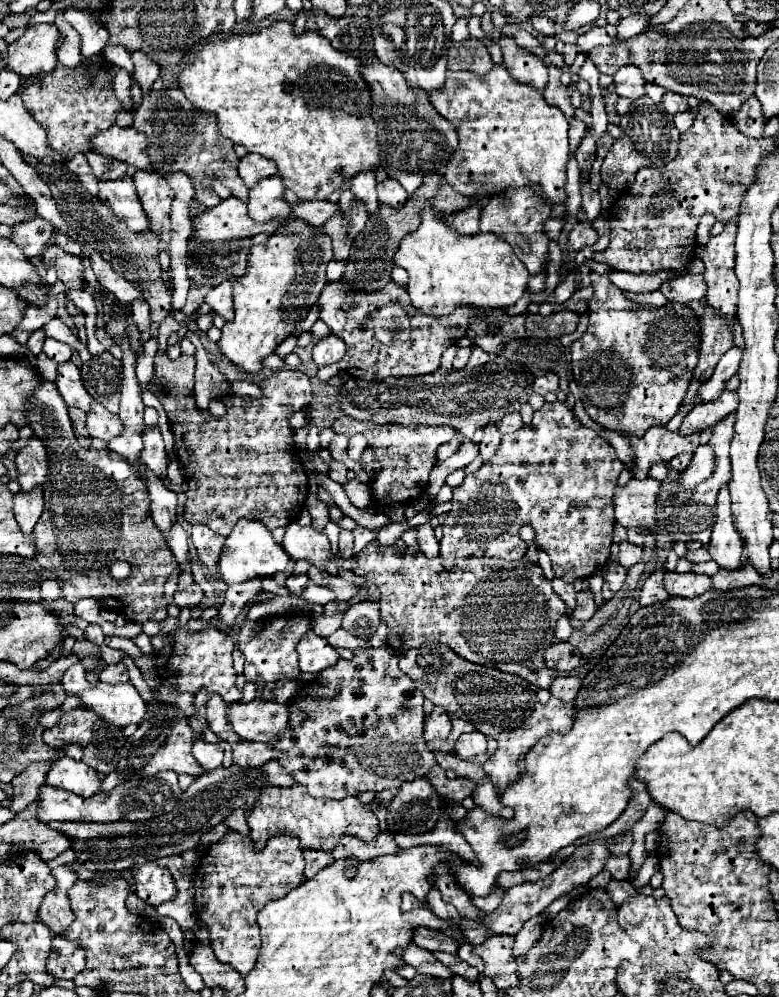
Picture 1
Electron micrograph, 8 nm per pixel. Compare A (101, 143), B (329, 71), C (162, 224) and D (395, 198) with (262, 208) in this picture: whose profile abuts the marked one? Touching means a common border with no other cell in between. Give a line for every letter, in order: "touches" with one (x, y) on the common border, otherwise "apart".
A: apart
B: touches (282, 180)
C: apart
D: apart

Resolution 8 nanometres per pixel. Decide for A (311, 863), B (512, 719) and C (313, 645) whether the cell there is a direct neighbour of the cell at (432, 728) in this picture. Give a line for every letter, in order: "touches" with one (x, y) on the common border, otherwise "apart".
A: apart
B: touches (445, 708)
C: apart

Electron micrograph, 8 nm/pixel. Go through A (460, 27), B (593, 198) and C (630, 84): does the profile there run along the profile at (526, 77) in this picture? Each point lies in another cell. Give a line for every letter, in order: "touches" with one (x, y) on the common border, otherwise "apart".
A: apart
B: apart
C: apart

